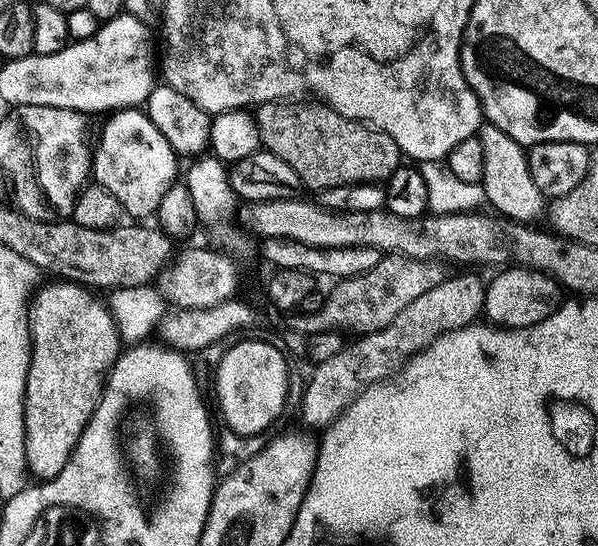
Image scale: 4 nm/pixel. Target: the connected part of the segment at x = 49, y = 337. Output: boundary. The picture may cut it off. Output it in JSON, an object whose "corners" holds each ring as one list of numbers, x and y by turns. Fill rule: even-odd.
{"corners":[[58,283,35,301,30,314,32,357,24,387,24,433,28,471,40,482,53,480,72,457,122,351,120,329,105,301,87,287]]}

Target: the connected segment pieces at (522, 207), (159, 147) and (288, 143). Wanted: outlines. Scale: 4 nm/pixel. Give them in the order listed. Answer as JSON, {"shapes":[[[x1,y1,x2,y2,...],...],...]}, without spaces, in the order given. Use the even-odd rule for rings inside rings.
{"shapes":[[[485,123,479,129,478,135,482,142,482,183,484,185,483,199,493,204,499,215,517,222,530,222,534,216,543,213,546,208,546,198,534,186,534,178,530,178,528,153,525,145,514,142,510,134,502,134,498,126]],[[139,107,113,111,107,119,109,120,104,124,100,146,98,144,94,150,92,172,95,183,101,188,110,190,110,194,114,194,114,198,118,198,121,209,127,215,128,212,132,215,129,217,151,217,158,210,165,194,171,190,173,184,177,183,176,163,178,163,178,157,176,152,170,146,170,142,166,142,166,138,162,138,158,126,154,126,154,122]],[[323,102,268,103,256,112,263,147,276,152,298,174,305,189,323,190,339,184,383,185,402,163,402,153,390,134,351,120]]]}

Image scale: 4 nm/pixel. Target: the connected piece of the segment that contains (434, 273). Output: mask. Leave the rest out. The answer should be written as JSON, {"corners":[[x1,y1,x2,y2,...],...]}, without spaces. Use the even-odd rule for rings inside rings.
{"corners":[[401,254,381,255,380,261,370,270,357,276,337,279,333,283,336,285,327,289,323,306,311,314,297,315,294,328,305,334,337,330,344,334,363,334,382,330,390,322,394,322,394,318,398,318,398,314,402,314,402,310,406,310,406,306,410,306,414,298,426,294,426,290,434,290,434,286,445,280,446,271,444,272,443,266,445,267,443,263,432,258]]}

